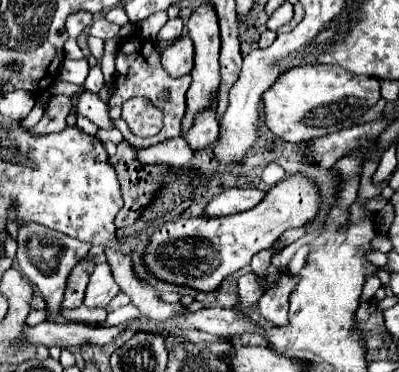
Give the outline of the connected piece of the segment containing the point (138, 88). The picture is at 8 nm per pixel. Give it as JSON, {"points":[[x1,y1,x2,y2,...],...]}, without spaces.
{"points":[[133,36,129,42,125,42,119,48,119,52,115,56,115,62,117,62,117,82,115,82,117,90,113,92,109,106,119,106,129,98,145,96,165,112,165,126,157,136,153,136,153,138,137,138,135,134,123,134,123,138,129,144,141,144,141,146,151,146,151,144,165,142,165,140,171,140,171,138,179,138,181,130,183,130,181,122,183,122,183,116,185,116,185,92,189,88,191,76,169,78,167,72,161,68,159,54,157,54,155,46,149,40,143,40,139,36]]}

